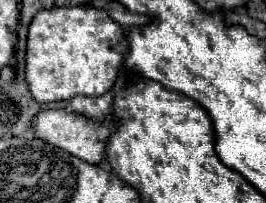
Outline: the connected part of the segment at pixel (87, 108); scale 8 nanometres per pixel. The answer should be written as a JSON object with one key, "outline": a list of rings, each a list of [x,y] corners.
{"outline":[[[107,92],[103,96],[75,96],[73,100],[69,100],[71,110],[81,112],[89,118],[107,118],[111,114],[111,106],[113,106],[113,92]]]}

